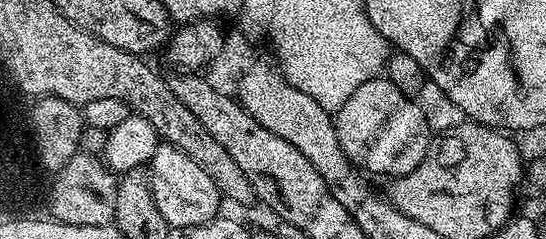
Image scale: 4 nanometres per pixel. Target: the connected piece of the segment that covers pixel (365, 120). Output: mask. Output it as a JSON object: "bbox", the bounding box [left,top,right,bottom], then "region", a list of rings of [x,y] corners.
{"bbox":[333,77,429,175],"region":[[[373,77],[357,87],[340,110],[334,111],[333,121],[345,156],[368,175],[408,174],[427,154],[429,131],[418,101],[397,92],[386,77]]]}

